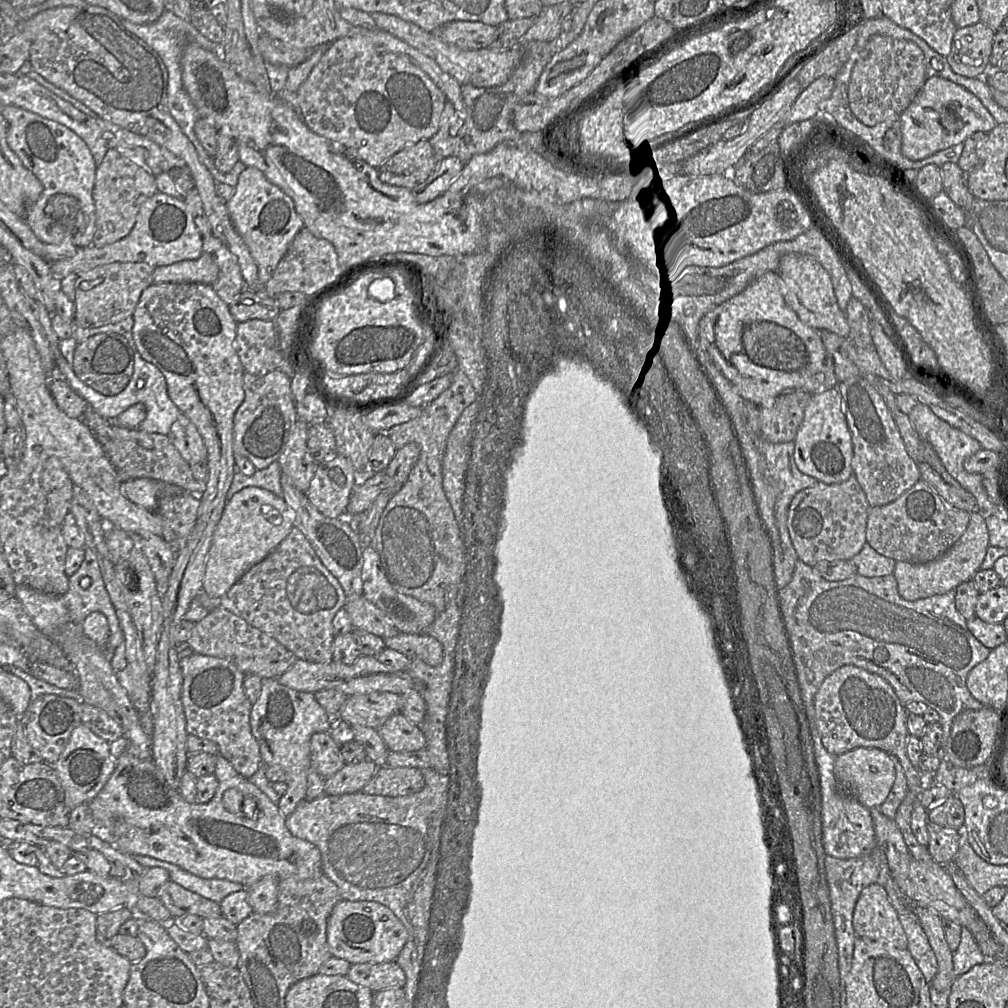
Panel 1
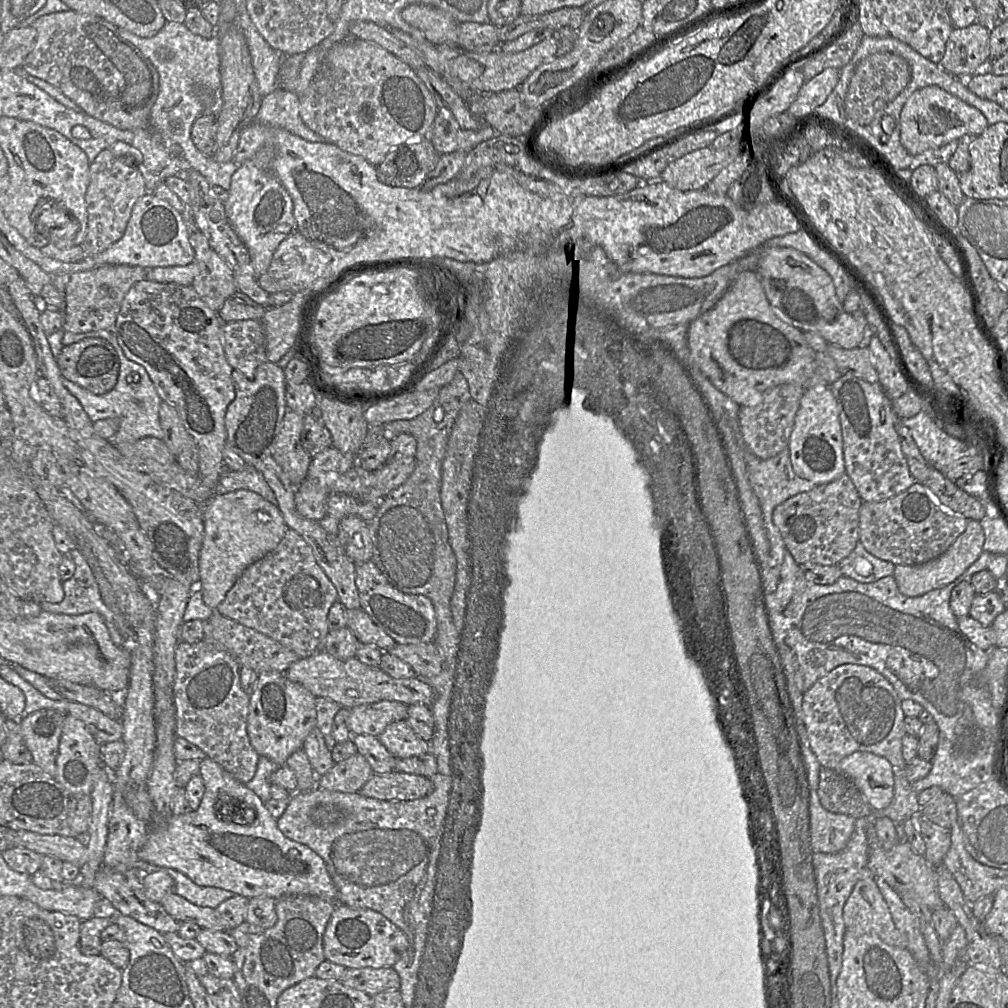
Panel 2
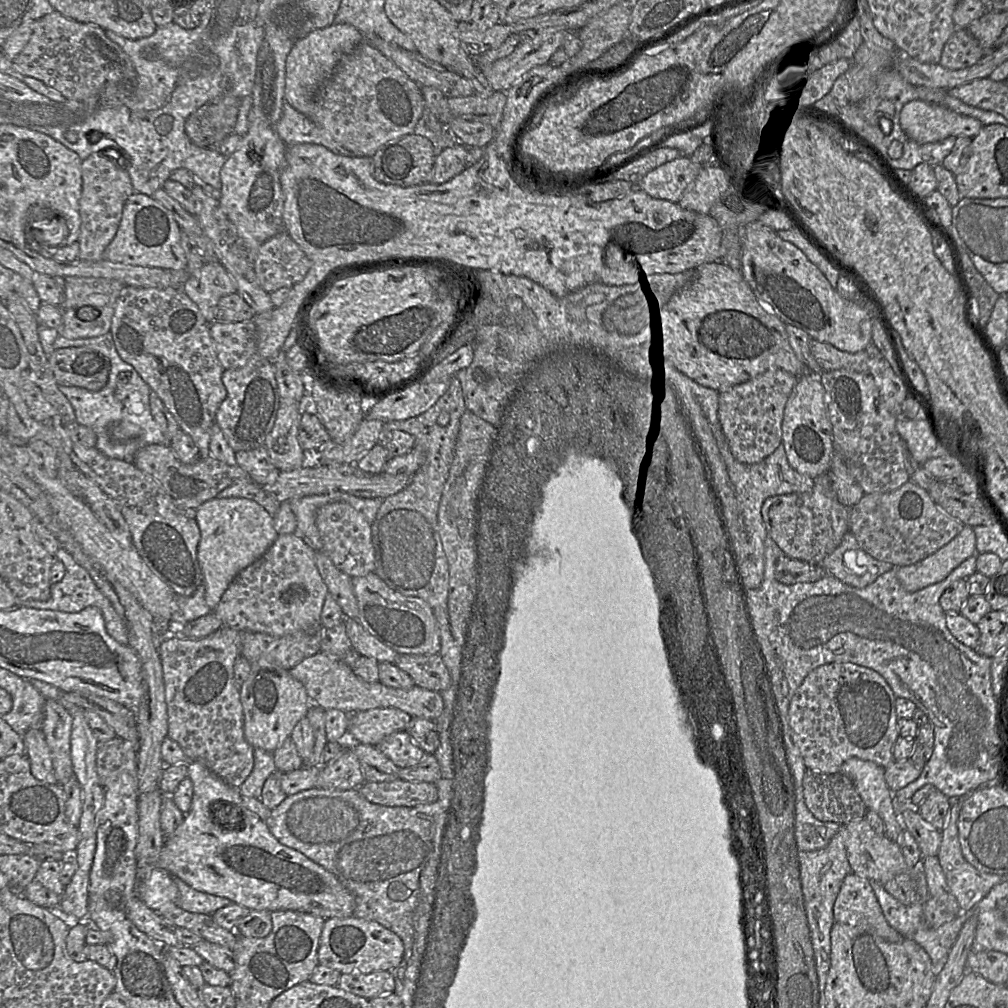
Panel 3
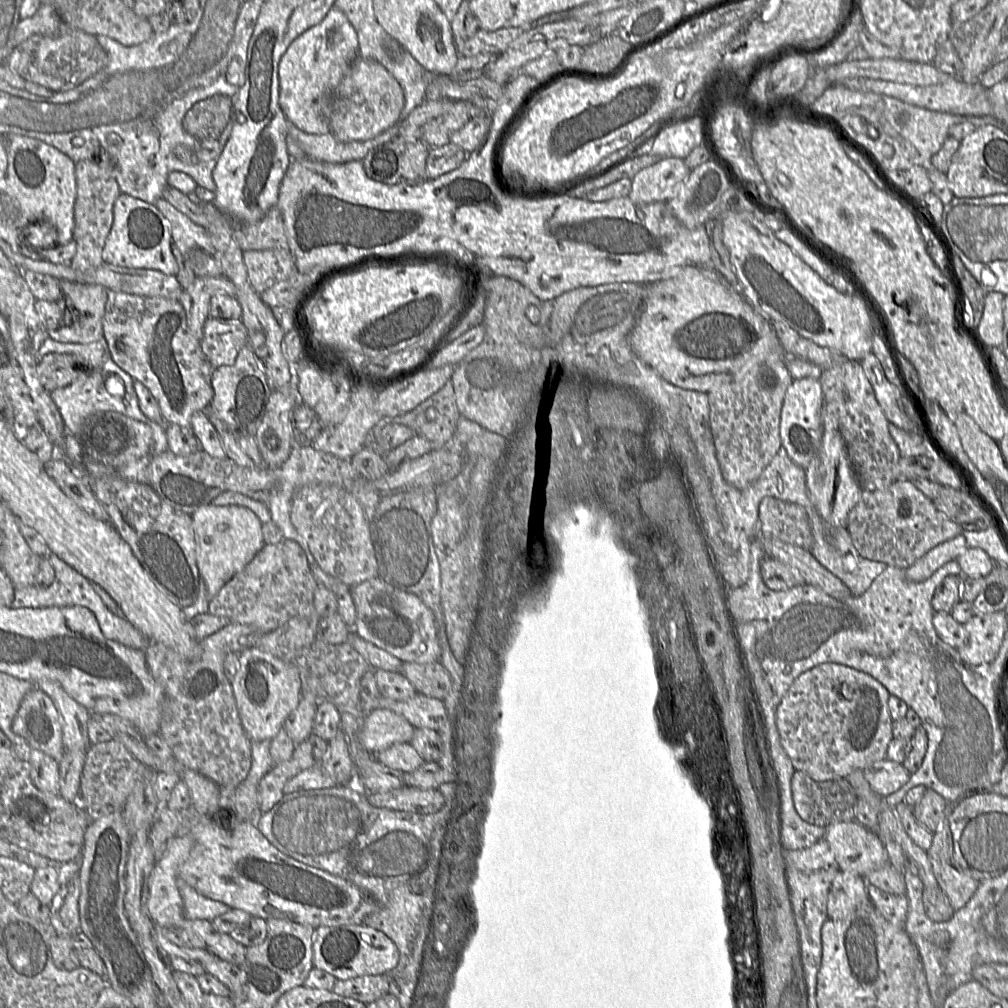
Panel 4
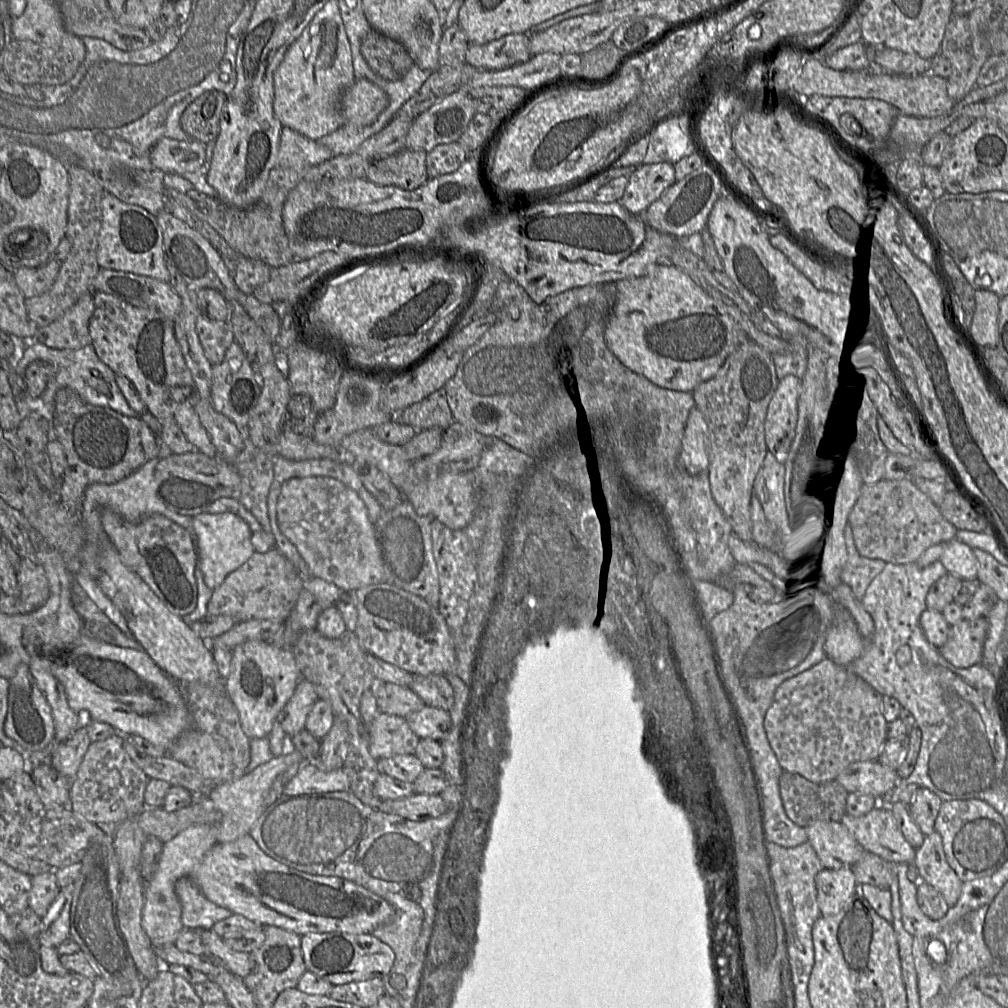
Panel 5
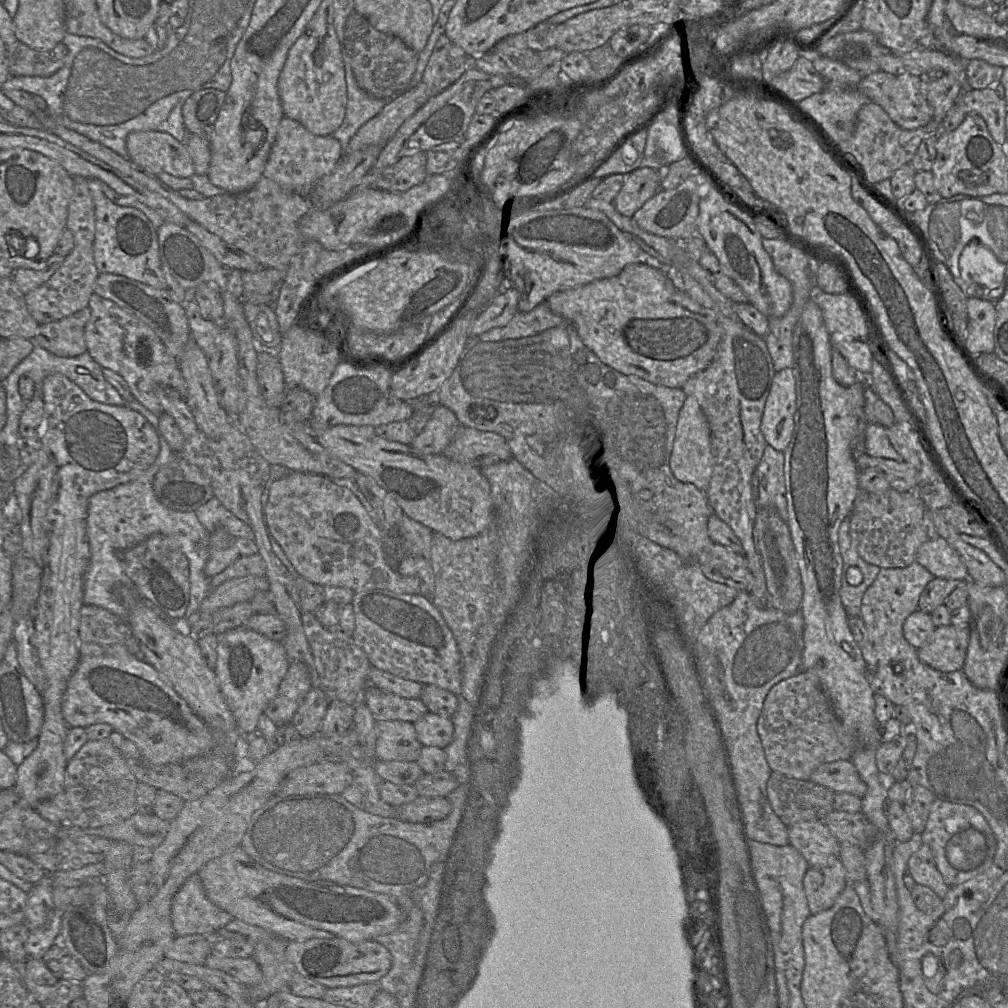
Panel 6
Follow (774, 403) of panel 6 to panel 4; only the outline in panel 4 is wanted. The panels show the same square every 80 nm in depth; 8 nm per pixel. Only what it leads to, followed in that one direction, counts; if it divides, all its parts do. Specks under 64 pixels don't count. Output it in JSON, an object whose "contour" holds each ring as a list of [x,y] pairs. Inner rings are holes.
{"contour":[[[804,377],[793,379],[787,388],[781,409],[779,434],[789,458],[805,469],[818,455],[822,442],[823,391],[819,379]]]}

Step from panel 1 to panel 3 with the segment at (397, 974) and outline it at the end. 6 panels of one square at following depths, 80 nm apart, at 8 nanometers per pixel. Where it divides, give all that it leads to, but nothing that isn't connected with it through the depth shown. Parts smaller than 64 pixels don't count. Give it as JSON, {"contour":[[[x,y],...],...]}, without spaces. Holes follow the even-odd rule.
{"contour":[[[391,971],[350,973],[342,974],[337,986],[342,990],[371,1000],[394,992],[395,979]]]}

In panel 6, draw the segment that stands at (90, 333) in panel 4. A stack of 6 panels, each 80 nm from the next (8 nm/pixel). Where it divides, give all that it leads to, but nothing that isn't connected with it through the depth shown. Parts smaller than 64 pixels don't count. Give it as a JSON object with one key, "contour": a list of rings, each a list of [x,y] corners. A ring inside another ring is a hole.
{"contour":[[[85,307],[61,320],[41,324],[31,339],[39,346],[60,357],[76,357],[86,351],[85,326],[90,318],[90,309]]]}

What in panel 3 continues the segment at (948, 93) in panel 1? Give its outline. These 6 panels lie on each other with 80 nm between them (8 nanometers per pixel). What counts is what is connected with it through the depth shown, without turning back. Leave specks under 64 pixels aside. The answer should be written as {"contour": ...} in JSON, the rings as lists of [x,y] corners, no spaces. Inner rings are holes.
{"contour":[[[912,100],[900,111],[900,127],[918,143],[933,143],[950,136],[974,138],[983,124],[941,105]]]}

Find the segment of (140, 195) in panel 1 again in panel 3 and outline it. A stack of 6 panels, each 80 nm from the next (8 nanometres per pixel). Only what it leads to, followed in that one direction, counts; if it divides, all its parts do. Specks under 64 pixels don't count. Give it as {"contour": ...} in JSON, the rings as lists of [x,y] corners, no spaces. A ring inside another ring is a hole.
{"contour":[[[104,151],[92,153],[81,163],[82,190],[79,199],[81,225],[77,243],[78,259],[98,261],[106,246],[113,240],[122,216],[125,202],[135,193],[125,167],[115,164]]]}

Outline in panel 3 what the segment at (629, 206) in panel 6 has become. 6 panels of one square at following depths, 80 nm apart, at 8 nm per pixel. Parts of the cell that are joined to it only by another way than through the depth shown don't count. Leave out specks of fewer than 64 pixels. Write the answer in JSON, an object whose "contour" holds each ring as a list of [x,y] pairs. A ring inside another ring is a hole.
{"contour":[[[681,156],[648,172],[634,187],[646,192],[653,198],[663,199],[671,202],[678,202],[685,189],[696,179],[700,165],[695,164],[689,156]]]}

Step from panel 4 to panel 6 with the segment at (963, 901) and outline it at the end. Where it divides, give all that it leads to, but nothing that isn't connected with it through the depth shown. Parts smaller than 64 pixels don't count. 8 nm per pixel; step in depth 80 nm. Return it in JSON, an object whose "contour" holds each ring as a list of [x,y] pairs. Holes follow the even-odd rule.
{"contour":[[[922,844],[911,855],[907,864],[907,872],[912,876],[916,884],[930,888],[941,899],[946,896],[950,889],[935,864],[931,848],[926,844]]]}

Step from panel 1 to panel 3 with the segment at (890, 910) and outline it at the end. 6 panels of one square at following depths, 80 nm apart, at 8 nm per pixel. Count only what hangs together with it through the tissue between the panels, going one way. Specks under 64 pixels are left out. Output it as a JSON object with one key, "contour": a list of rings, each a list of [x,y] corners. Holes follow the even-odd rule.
{"contour":[[[848,874],[833,906],[834,921],[843,925],[867,924],[884,940],[898,943],[905,937],[885,919],[869,879]]]}

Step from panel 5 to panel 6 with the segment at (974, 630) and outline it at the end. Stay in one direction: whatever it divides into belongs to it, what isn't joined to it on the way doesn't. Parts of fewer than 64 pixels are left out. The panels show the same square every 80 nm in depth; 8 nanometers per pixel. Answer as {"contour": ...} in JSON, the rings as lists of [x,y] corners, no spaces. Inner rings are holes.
{"contour":[[[969,624],[936,627],[928,642],[918,649],[921,662],[941,672],[961,670],[969,643]]]}

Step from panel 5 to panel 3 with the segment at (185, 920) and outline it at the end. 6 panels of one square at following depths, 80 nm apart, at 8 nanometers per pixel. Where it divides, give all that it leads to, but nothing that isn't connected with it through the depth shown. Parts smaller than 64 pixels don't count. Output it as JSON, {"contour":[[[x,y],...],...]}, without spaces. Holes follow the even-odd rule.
{"contour":[[[175,875],[172,878],[178,889],[178,905],[187,912],[213,915],[231,903],[227,898],[195,890]]]}

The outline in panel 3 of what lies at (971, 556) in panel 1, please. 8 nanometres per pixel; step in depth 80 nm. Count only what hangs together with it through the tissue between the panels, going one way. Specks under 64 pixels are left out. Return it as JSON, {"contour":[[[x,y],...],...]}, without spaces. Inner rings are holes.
{"contour":[[[970,526],[964,528],[949,543],[926,558],[896,570],[897,578],[908,592],[916,592],[944,580],[963,561],[976,553],[976,537]]]}

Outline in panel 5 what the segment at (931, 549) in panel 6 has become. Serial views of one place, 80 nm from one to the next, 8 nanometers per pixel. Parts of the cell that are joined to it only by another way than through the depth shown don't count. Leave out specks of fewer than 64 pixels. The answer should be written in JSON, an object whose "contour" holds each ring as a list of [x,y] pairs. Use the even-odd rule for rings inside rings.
{"contour":[[[956,539],[940,544],[944,549],[938,561],[947,573],[961,580],[976,580],[978,563],[971,547]]]}

